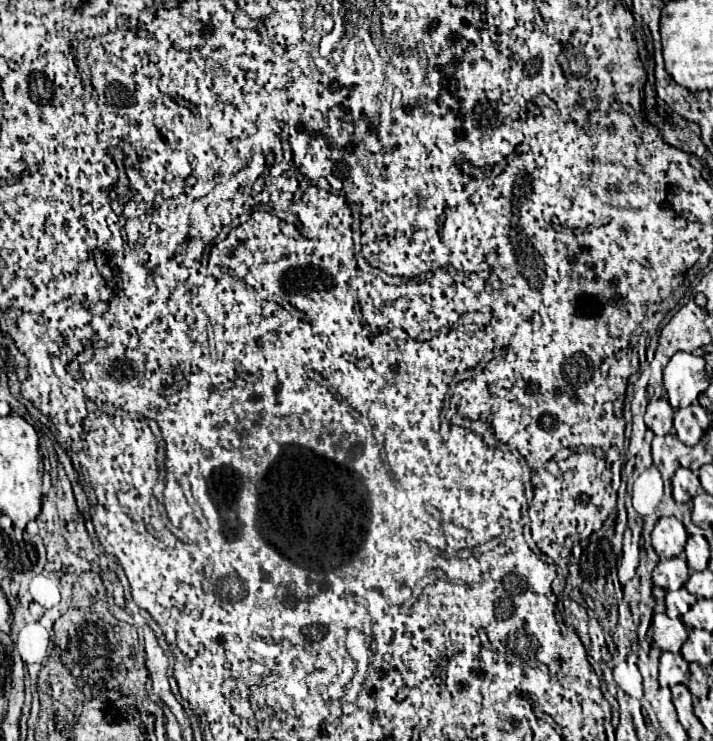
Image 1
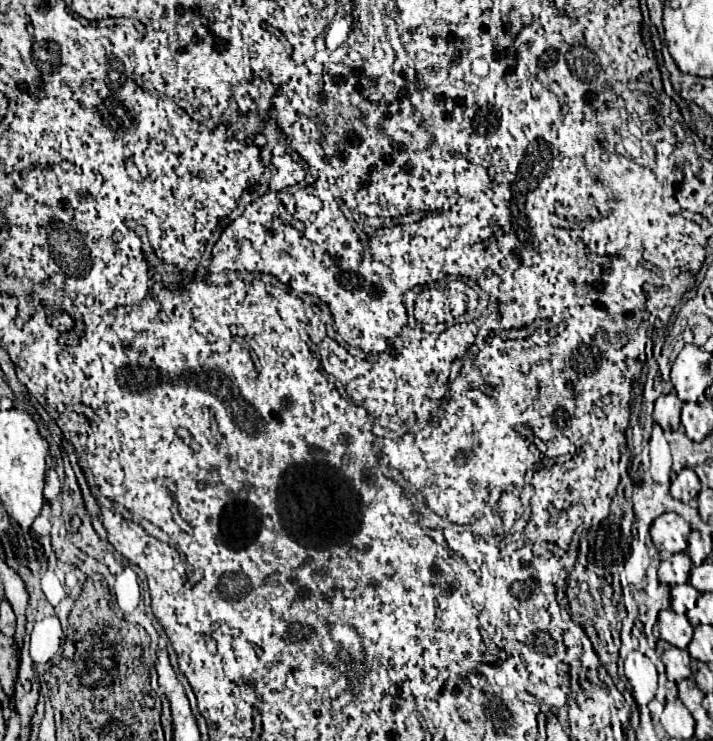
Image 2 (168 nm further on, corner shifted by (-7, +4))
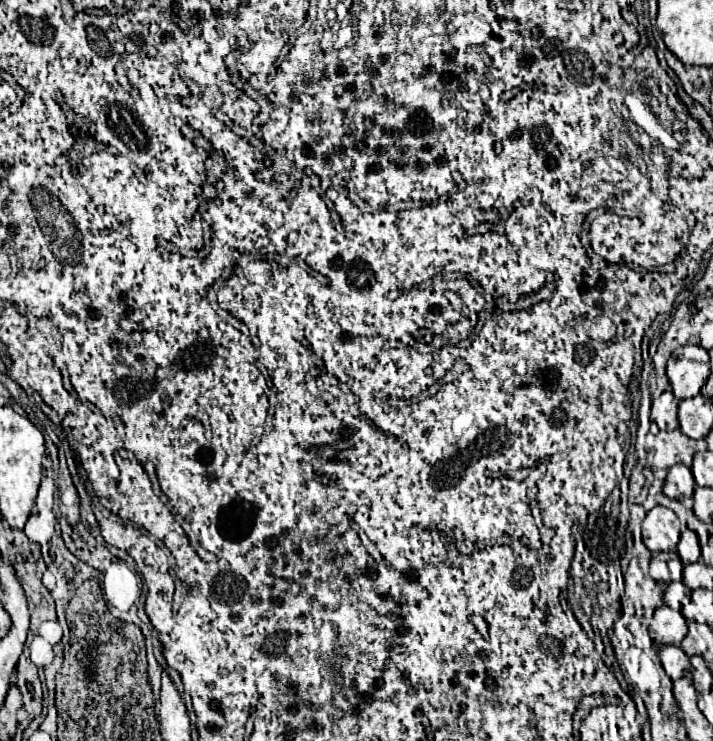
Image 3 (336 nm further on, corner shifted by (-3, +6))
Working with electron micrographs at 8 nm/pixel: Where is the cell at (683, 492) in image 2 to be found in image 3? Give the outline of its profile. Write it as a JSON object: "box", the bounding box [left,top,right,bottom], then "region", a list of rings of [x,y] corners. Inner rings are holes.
{"box":[664,464,696,500],"region":[[[676,464],[668,470],[666,482],[664,482],[664,494],[672,500],[692,498],[694,486],[696,486],[696,482],[694,482],[692,470],[686,468],[684,464]]]}

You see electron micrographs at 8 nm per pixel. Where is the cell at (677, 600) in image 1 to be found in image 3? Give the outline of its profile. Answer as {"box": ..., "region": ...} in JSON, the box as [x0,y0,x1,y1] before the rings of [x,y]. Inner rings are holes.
{"box":[663,581,694,621],"region":[[[682,581],[671,582],[663,594],[664,604],[673,610],[682,611],[687,621],[693,621],[694,604],[691,603],[691,592]]]}

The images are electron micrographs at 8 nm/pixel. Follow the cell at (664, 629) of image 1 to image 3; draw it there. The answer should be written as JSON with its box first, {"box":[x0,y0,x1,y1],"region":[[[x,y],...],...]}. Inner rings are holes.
{"box":[648,606,688,646],"region":[[[668,606],[658,608],[650,620],[650,626],[648,626],[650,638],[658,644],[680,646],[686,632],[688,632],[688,626],[686,626],[684,616],[676,610],[670,610]]]}

